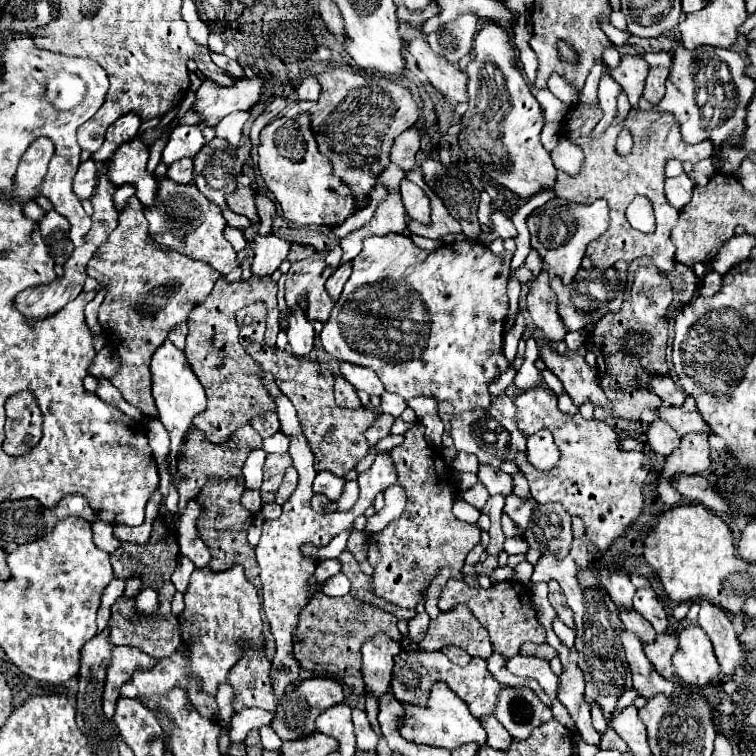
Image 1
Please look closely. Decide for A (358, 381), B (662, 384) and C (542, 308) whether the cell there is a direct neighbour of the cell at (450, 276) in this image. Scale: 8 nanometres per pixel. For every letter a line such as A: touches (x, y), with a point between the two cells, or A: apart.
A: touches (369, 368)
B: apart
C: apart

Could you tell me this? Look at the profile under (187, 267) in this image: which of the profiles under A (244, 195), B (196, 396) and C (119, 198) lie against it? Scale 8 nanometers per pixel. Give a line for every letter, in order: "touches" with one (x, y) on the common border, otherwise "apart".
A: apart
B: touches (150, 376)
C: touches (125, 203)

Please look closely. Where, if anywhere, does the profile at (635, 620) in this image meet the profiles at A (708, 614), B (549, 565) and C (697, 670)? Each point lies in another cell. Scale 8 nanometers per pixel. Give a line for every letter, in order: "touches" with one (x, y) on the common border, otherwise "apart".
A: apart
B: touches (619, 616)
C: apart

